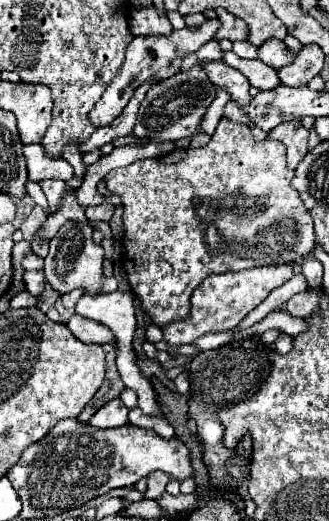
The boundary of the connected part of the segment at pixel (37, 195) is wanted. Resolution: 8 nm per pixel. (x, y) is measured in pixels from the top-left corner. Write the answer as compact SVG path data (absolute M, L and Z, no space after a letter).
M28 181L26 184L26 190L27 194L33 199L33 201L41 206L47 216L49 216L47 199L41 190L40 184L38 182Z

